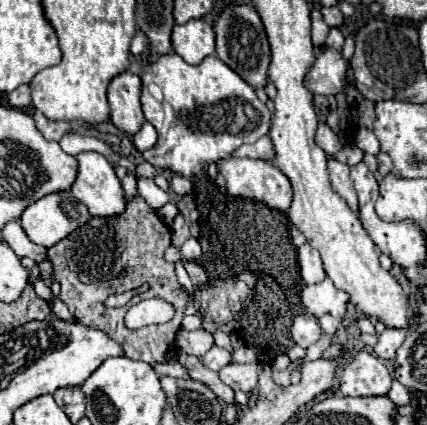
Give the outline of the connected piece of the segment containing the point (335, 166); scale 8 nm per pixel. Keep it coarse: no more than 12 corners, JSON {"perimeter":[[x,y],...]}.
{"perimeter":[[329,160],[333,190],[359,214],[349,166]]}

